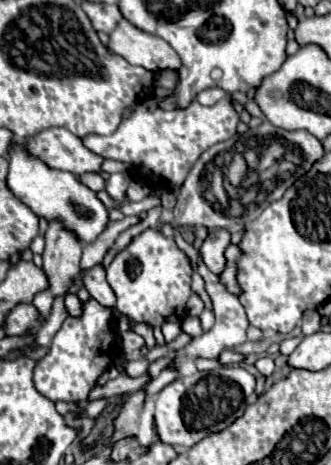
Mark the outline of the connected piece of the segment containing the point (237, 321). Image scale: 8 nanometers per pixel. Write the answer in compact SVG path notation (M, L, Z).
M198 260L198 268L196 268L196 270L198 270L198 274L204 278L204 282L206 282L206 292L208 292L210 298L212 298L214 314L216 314L216 324L214 324L214 328L212 328L210 332L206 332L206 334L194 338L184 350L176 352L174 364L172 364L174 368L180 368L186 360L194 360L194 358L198 358L198 356L200 356L200 358L216 358L222 350L234 348L234 346L238 346L238 344L244 344L244 342L246 342L246 330L248 330L248 326L250 326L250 322L248 322L248 318L246 318L246 312L244 312L244 306L240 304L240 300L238 300L234 294L226 292L226 288L220 284L218 276L212 274L212 272L208 270L208 266L204 266L202 260Z

